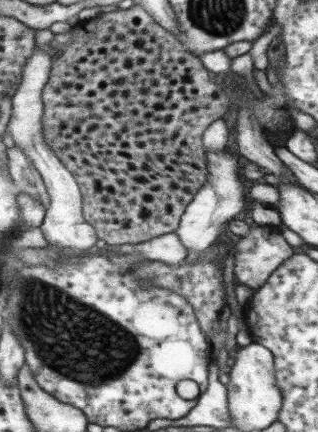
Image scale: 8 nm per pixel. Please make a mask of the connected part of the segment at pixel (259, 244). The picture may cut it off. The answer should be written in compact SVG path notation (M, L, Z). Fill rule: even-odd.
M254 223L250 227L250 233L239 239L235 244L233 256L235 257L234 275L239 280L239 284L250 286L254 292L266 284L266 280L270 278L269 274L286 262L287 258L291 258L295 254L295 250L283 240L283 236L279 234L277 228L271 225L261 226Z

